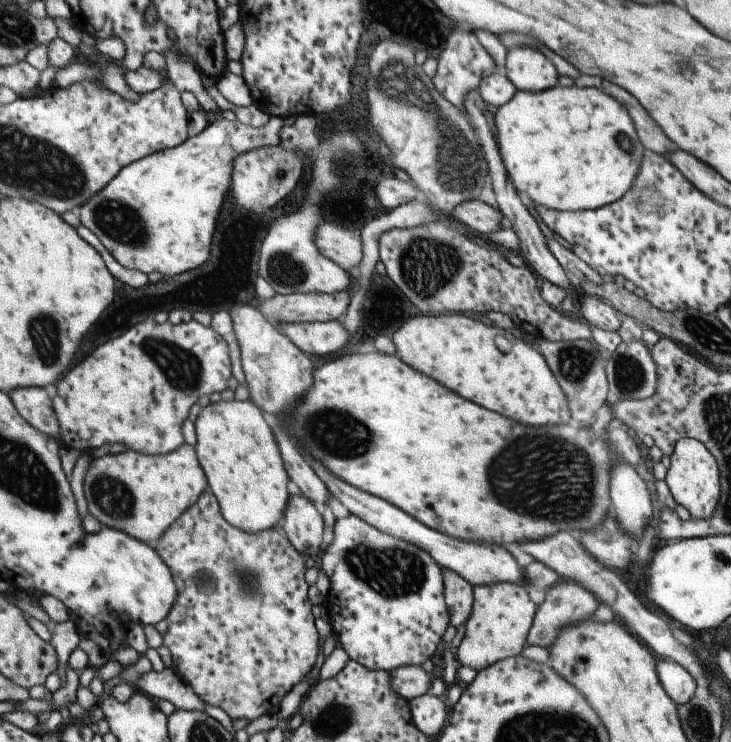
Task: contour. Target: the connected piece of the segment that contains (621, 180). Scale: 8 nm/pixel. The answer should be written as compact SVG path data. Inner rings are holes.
M557 85L539 92L515 91L509 102L494 113L494 127L499 156L518 194L526 193L535 206L560 211L596 209L623 197L636 180L645 150L637 140L625 106L595 88ZM619 140L633 142L633 160Z

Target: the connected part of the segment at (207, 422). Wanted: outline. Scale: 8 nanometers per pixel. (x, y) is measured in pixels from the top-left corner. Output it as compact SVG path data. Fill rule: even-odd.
M205 400L194 422L194 451L207 481L207 490L217 499L222 517L234 527L258 533L274 527L287 502L287 480L280 452L261 412L246 401Z

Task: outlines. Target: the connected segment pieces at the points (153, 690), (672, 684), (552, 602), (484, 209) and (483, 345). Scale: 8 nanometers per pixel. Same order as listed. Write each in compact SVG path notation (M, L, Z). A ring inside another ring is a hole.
M169 667L161 672L150 670L136 680L135 688L152 700L167 700L173 709L204 711L206 705Z
M655 658L655 674L661 688L676 706L685 704L693 696L696 687L693 678L673 660Z
M571 580L559 582L559 584L555 583L545 592L545 600L535 610L534 618L526 637L526 645L535 645L548 649L553 644L553 640L557 638L561 628L592 618L592 613L595 608L598 608L598 604L597 598L589 590L585 590L581 584Z
M478 200L457 205L449 216L480 237L500 231L502 225L506 226L505 218L498 208Z
M457 313L413 315L392 334L392 343L401 362L477 406L495 410L529 426L561 426L571 422L565 396L543 356L531 344L516 338L509 331ZM497 336L509 340L511 352L499 352L495 346Z

